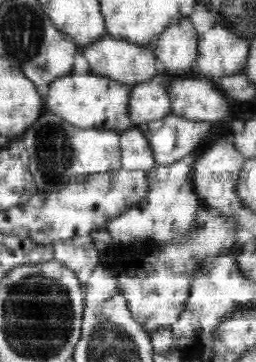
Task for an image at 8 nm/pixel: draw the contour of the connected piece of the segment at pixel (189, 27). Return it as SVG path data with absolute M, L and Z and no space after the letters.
M190 18L171 24L157 36L152 51L168 74L194 68L197 58L198 33Z

